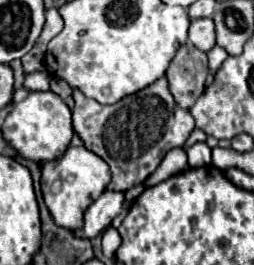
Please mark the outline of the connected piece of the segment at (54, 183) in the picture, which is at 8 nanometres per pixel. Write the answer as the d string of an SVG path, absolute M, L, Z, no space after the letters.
M70 146L64 152L64 156L42 164L42 198L44 198L46 206L48 206L54 222L58 226L68 228L68 230L82 228L84 210L96 198L100 198L100 194L106 190L108 182L110 182L108 164L100 156L96 156L94 152L84 148L84 146L80 146L80 148Z

